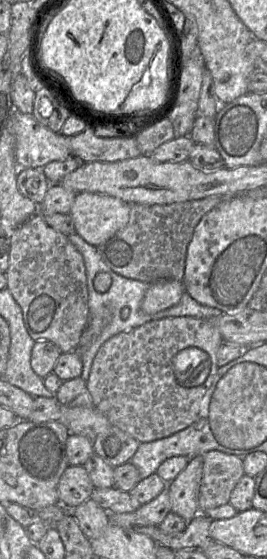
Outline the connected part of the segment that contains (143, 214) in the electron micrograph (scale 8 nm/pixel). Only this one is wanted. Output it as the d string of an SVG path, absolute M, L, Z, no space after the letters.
M212 195L202 199L164 205L129 204L127 224L97 246L103 261L117 274L142 282L183 281L187 248L201 218L235 195Z

